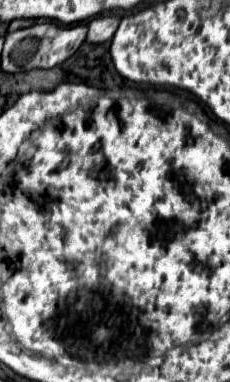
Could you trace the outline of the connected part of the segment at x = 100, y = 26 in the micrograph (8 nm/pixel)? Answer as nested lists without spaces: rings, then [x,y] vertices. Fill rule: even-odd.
[[[100,16],[100,18],[94,18],[88,24],[88,42],[100,44],[100,42],[110,40],[114,36],[120,20],[122,20],[122,16]]]

